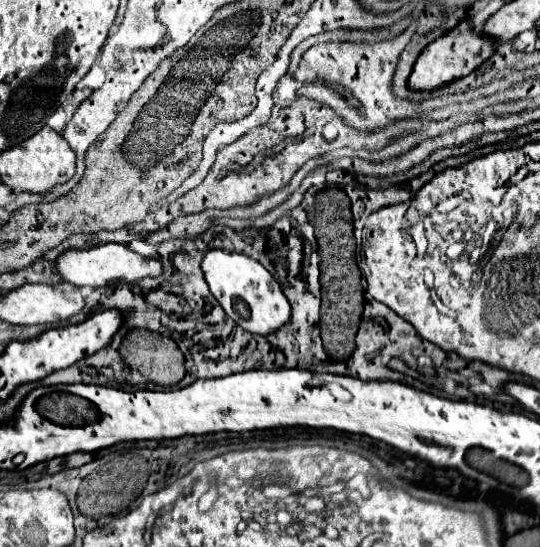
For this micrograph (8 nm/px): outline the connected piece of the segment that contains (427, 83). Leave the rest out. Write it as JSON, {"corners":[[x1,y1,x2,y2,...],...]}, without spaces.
{"corners":[[461,21,453,31,449,31,447,35,439,37,435,43,429,43,423,49,407,83,409,83,411,91,435,91,439,87,445,87,451,81,473,73,483,61,487,61,491,57,493,47,495,47,495,43,491,39,477,35,475,31,471,31,471,27,465,21]]}

